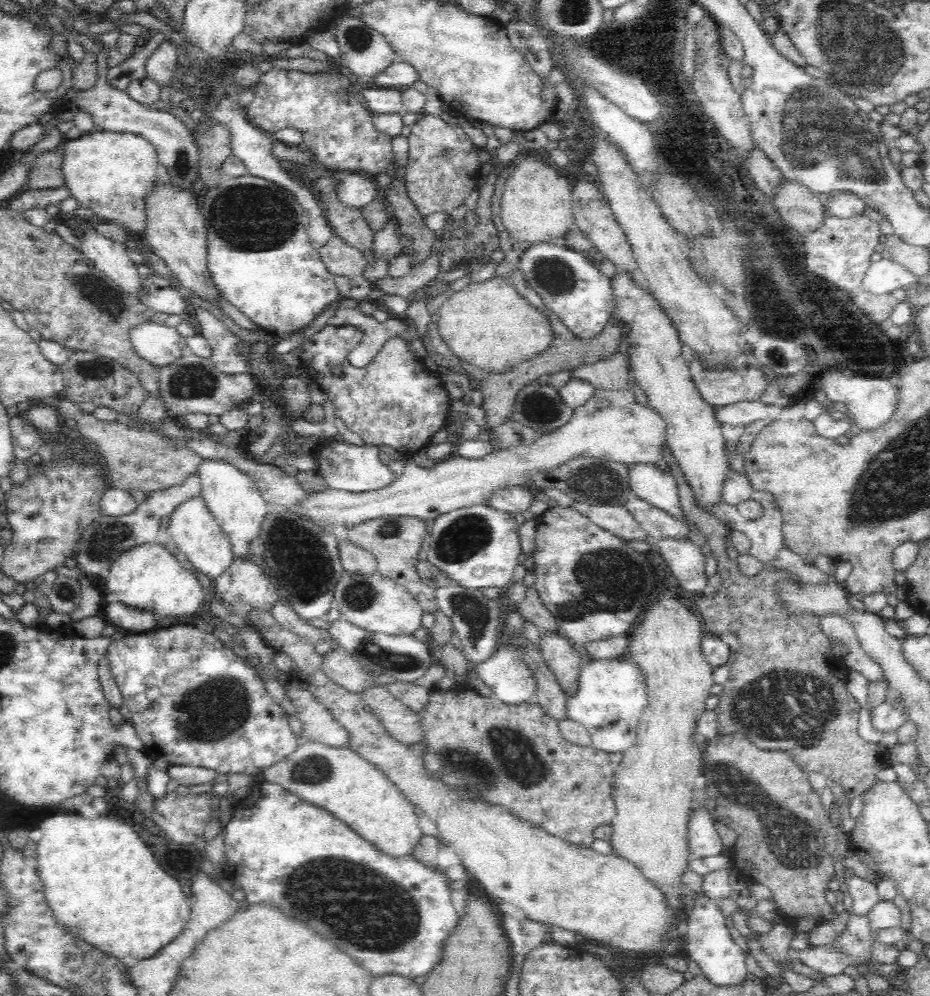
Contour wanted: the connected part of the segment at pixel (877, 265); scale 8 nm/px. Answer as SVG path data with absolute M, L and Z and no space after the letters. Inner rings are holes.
M881 258L878 262L872 262L864 278L864 288L868 292L892 292L898 288L909 289L913 286L914 275L904 268L900 263L892 261L890 258Z

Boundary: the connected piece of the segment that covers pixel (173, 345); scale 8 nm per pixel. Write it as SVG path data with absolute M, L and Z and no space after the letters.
M154 321L138 324L129 334L136 355L156 368L164 369L182 357L187 342L174 328Z

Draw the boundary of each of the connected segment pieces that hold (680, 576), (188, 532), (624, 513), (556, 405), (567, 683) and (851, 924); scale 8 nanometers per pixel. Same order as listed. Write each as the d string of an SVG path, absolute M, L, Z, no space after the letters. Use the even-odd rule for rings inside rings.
M661 538L656 543L680 588L685 592L702 594L709 578L704 570L707 556L700 547L684 538Z
M201 495L179 504L169 518L168 530L177 550L184 552L200 574L215 580L233 563L230 537L218 525Z
M575 501L572 506L586 515L592 523L616 535L619 539L649 542L646 531L638 524L624 505L591 505Z
M532 381L518 392L512 418L545 435L564 426L572 414L574 409L564 404L552 386Z
M556 632L540 635L538 649L562 690L568 697L574 696L578 690L581 665L586 660L579 649Z
M852 913L849 916L846 928L838 934L838 938L830 944L825 946L811 947L808 950L795 950L790 948L788 950L788 957L794 960L798 960L806 964L813 971L818 971L826 976L838 976L844 972L844 968L848 966L857 966L869 960L871 957L871 951L873 948L874 940L884 945L894 947L898 940L905 941L909 938L909 935L904 933L904 929L900 926L880 929L872 929L872 925L868 923L868 915L858 916Z

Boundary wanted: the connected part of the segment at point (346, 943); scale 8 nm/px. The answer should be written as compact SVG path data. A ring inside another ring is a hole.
M262 780L253 784L248 795L234 802L234 816L228 824L226 824L224 832L224 847L226 853L225 877L232 882L238 890L239 896L243 896L250 905L268 902L274 904L278 908L282 908L288 916L292 916L294 920L306 922L310 928L314 928L316 932L320 932L326 940L334 942L338 948L342 948L342 952L350 954L354 960L358 960L366 972L372 975L372 978L377 976L395 974L404 976L404 978L414 979L418 976L428 974L440 960L442 956L442 948L444 948L444 940L450 936L450 932L454 930L456 922L458 922L458 912L452 905L450 899L451 880L448 880L447 872L442 872L439 868L431 868L425 866L424 863L416 860L413 856L406 858L390 858L388 854L378 852L370 842L362 840L360 836L353 830L350 830L346 824L342 824L340 820L336 820L334 816L330 816L326 810L322 808L314 808L314 805L306 803L306 801L298 798L293 792L282 788L279 784L266 783ZM300 874L310 874L310 880L296 880L296 876L300 878Z

